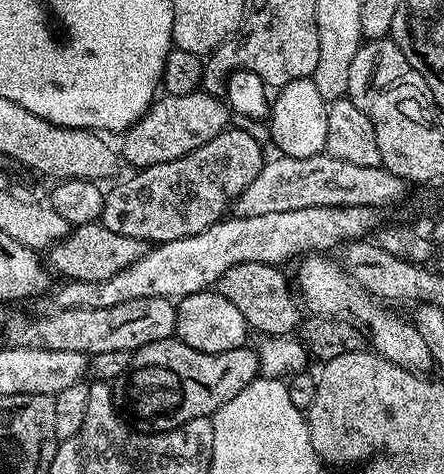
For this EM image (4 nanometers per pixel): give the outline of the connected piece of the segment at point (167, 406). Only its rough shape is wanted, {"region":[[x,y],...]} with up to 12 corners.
{"region":[[242,346],[134,351],[113,400],[149,434],[210,418],[261,374]]}

